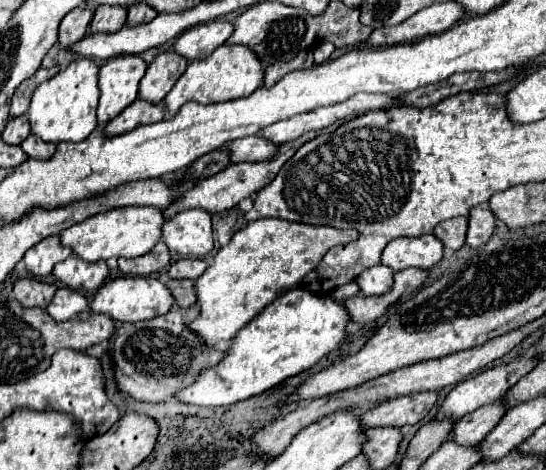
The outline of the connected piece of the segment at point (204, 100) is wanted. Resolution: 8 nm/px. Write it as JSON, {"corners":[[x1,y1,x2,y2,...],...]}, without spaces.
{"corners":[[220,45,206,59,188,63,188,67,182,73,182,77,178,79,178,83,164,97,164,105,172,113,178,113,180,107,188,101,196,101,200,105,210,105,210,103,242,99,242,97,252,95,260,85,262,85,262,65,254,57,254,53,250,53,250,49,246,49,244,45]]}

